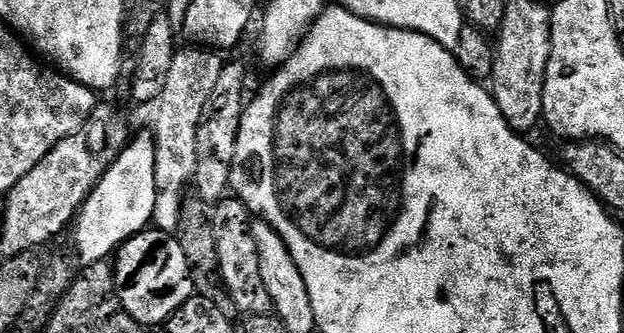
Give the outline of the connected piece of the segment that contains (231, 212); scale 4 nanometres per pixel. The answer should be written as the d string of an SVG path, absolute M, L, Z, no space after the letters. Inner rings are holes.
M225 197L218 208L219 217L225 218L226 224L217 235L217 263L218 276L221 285L224 286L228 293L227 297L235 302L239 313L247 316L264 316L273 311L273 302L262 280L260 273L260 259L256 251L256 243L249 234L249 225L241 219L247 217L247 209L235 197Z

